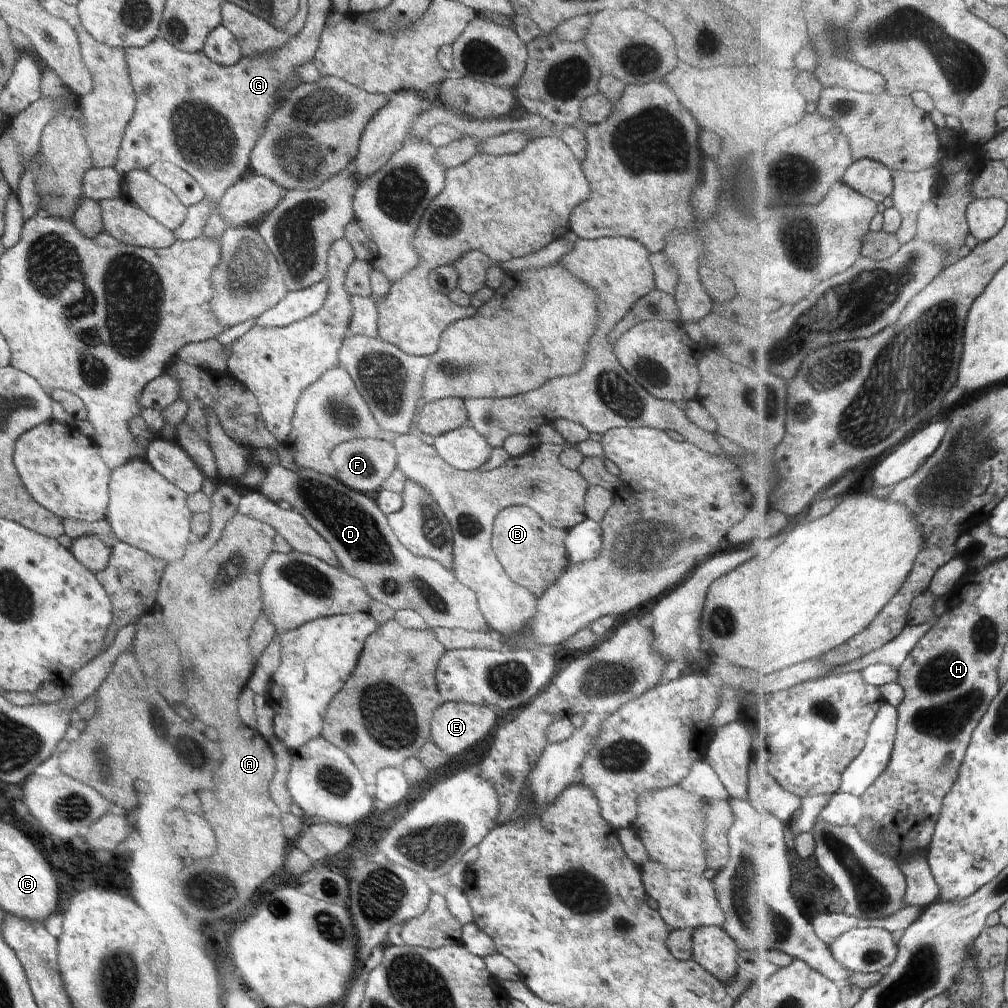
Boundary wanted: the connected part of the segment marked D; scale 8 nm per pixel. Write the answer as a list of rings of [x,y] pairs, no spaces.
[[[282,465],[271,466],[258,491],[271,501],[285,500],[332,547],[341,568],[362,582],[370,598],[398,609],[417,612],[430,629],[488,630],[479,611],[477,596],[442,563],[416,556],[396,536],[387,516],[377,502],[348,488],[335,478],[315,470],[298,467],[295,471]]]

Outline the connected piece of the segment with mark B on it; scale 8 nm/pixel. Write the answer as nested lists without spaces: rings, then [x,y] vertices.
[[[522,505],[503,508],[493,526],[491,545],[498,562],[516,584],[526,587],[539,599],[570,563],[565,549],[567,531],[550,526],[530,507]]]

